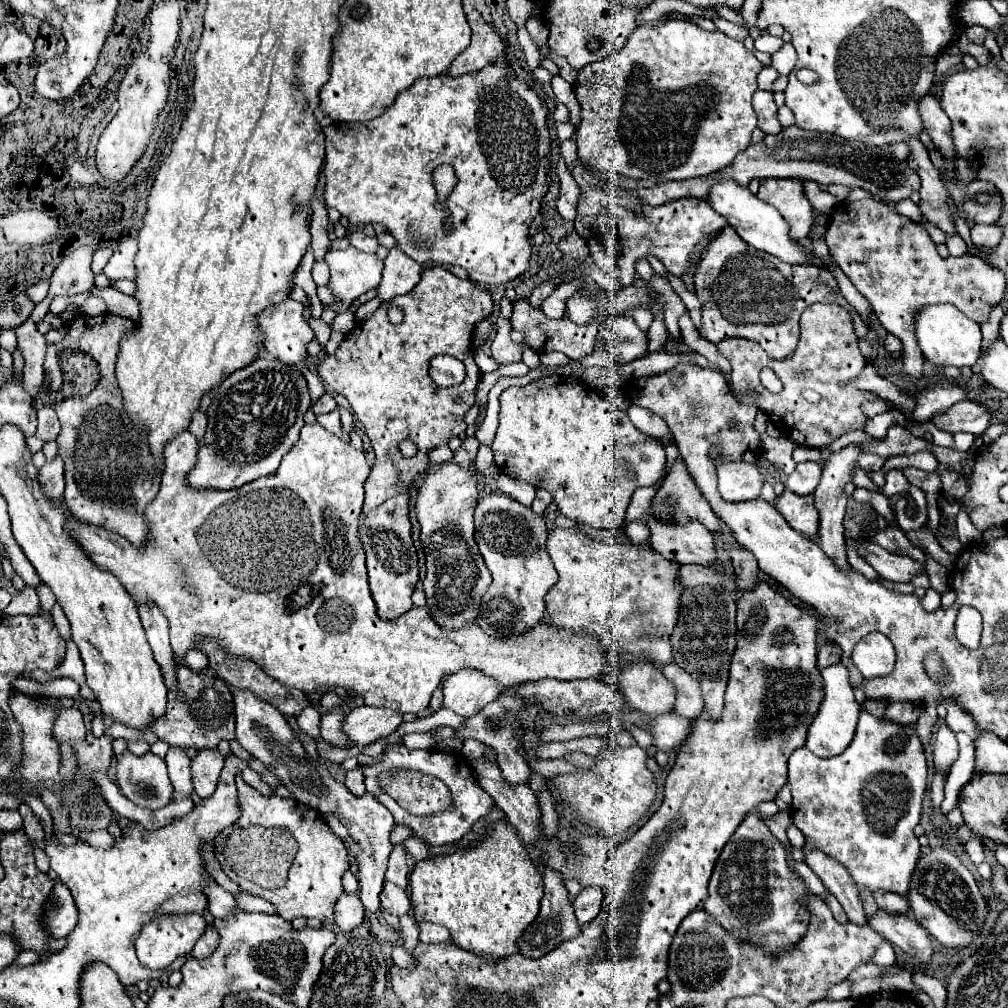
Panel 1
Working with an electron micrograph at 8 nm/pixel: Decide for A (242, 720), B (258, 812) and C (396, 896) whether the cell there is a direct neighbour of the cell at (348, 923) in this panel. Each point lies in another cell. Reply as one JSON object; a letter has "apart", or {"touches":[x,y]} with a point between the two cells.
{"A":{"touches":[362,902]},"B":{"touches":[335,905]},"C":"apart"}

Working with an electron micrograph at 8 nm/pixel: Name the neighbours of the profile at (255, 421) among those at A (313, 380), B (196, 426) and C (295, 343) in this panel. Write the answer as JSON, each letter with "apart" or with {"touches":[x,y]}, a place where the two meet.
{"A":{"touches":[306,384]},"B":{"touches":[205,428]},"C":{"touches":[283,361]}}

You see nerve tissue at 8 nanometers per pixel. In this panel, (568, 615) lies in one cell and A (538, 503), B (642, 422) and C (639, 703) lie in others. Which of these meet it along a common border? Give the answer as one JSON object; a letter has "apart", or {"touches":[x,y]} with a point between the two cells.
{"A":"apart","B":"apart","C":{"touches":[653,665]}}

